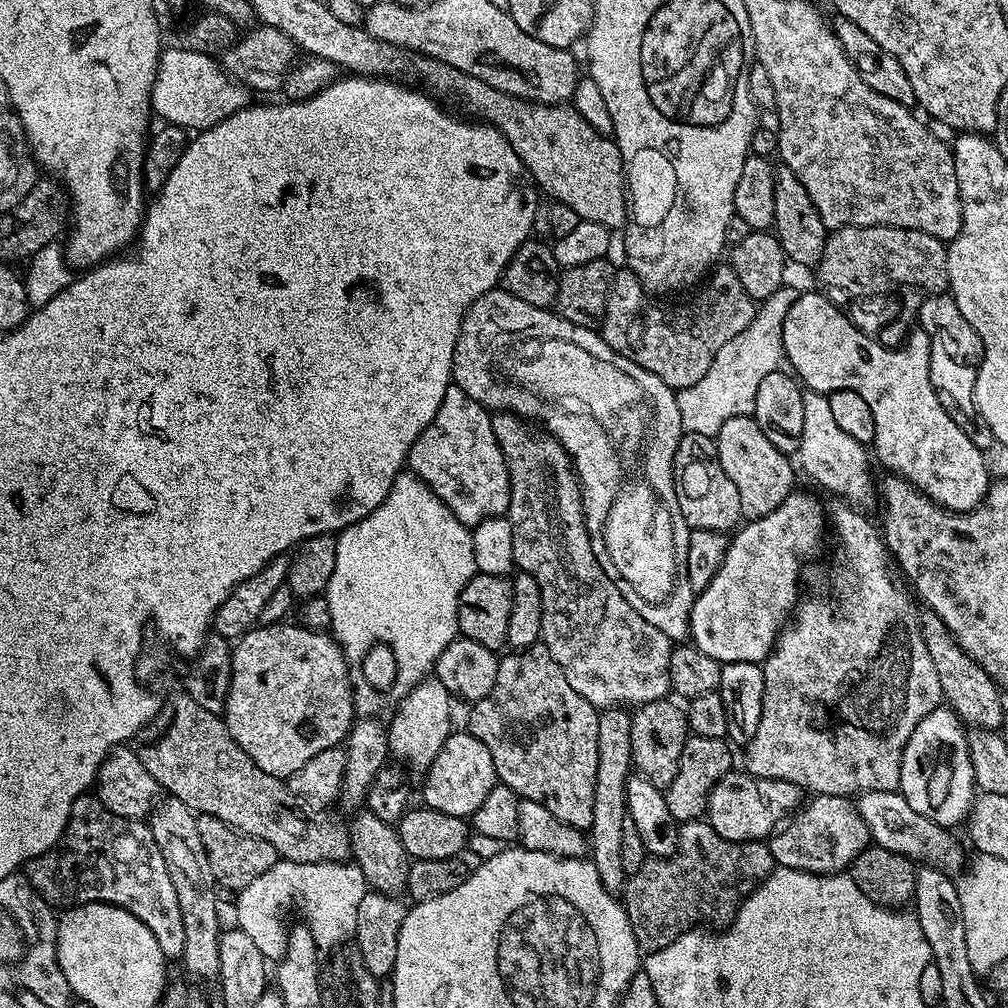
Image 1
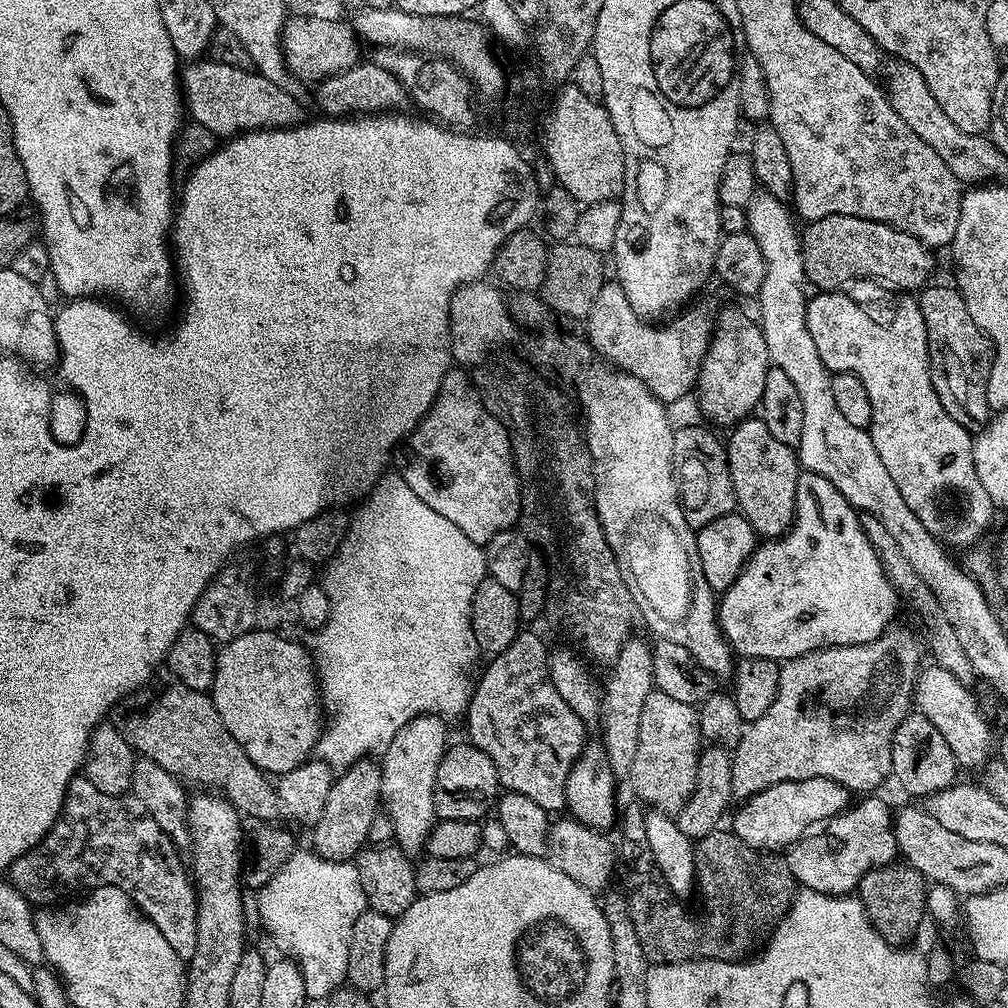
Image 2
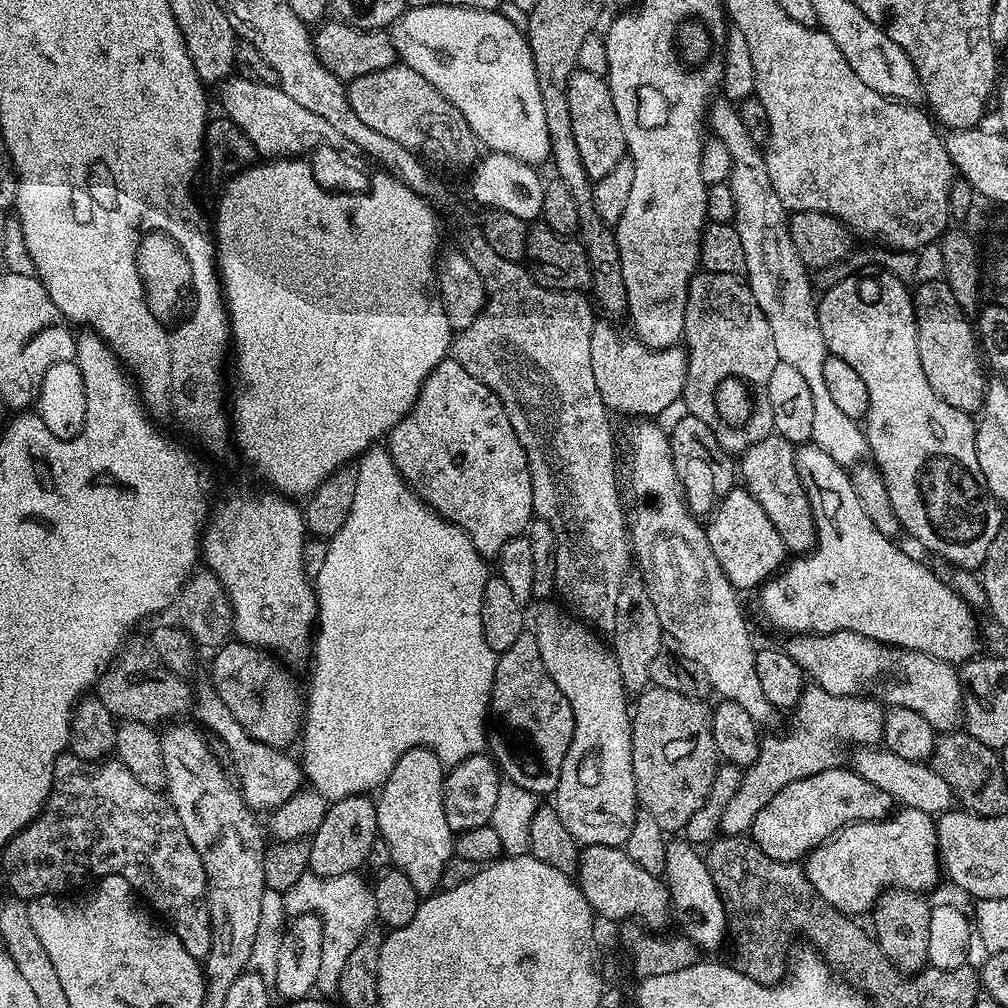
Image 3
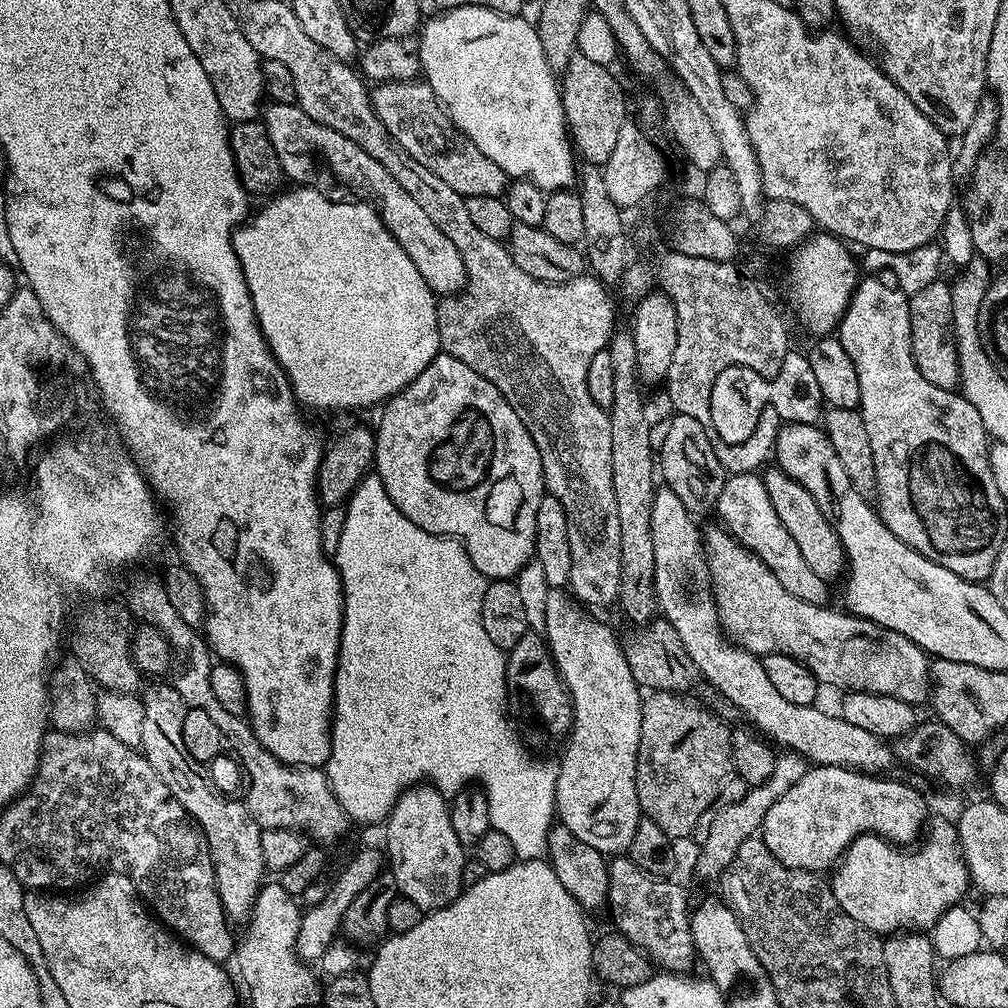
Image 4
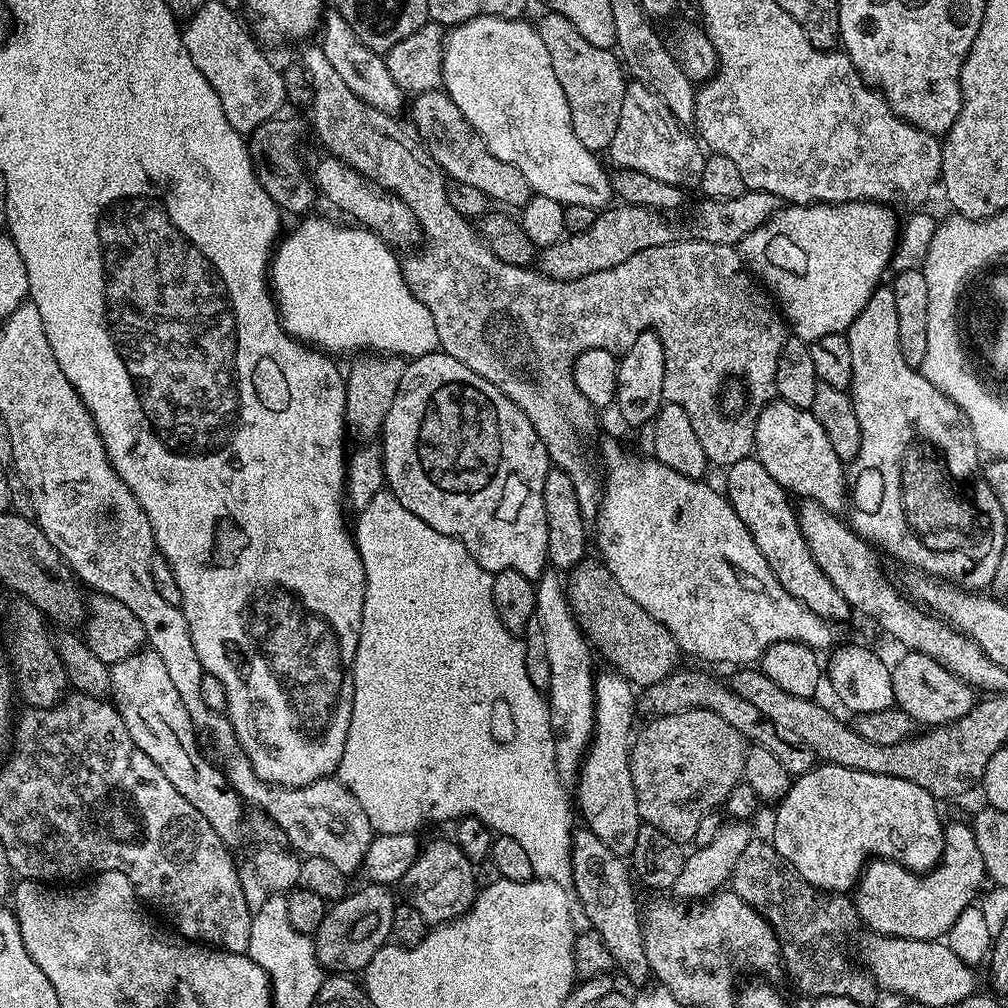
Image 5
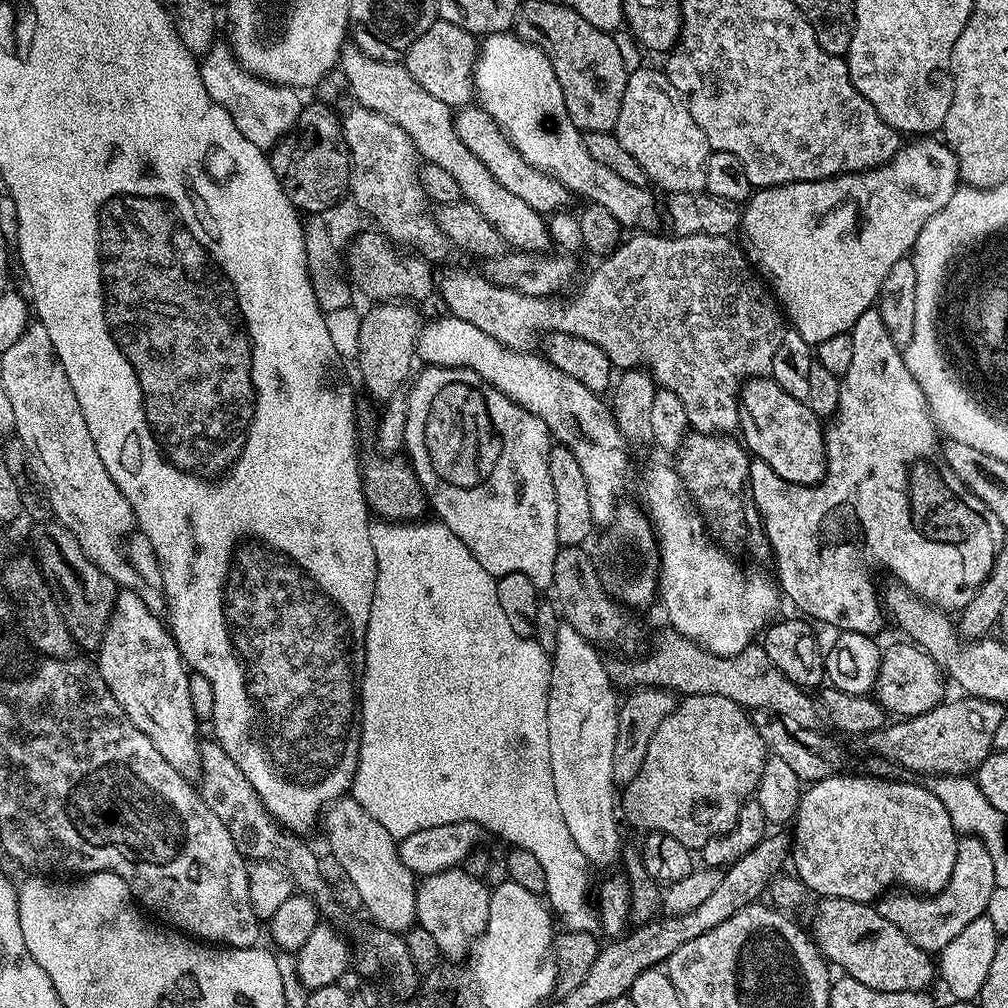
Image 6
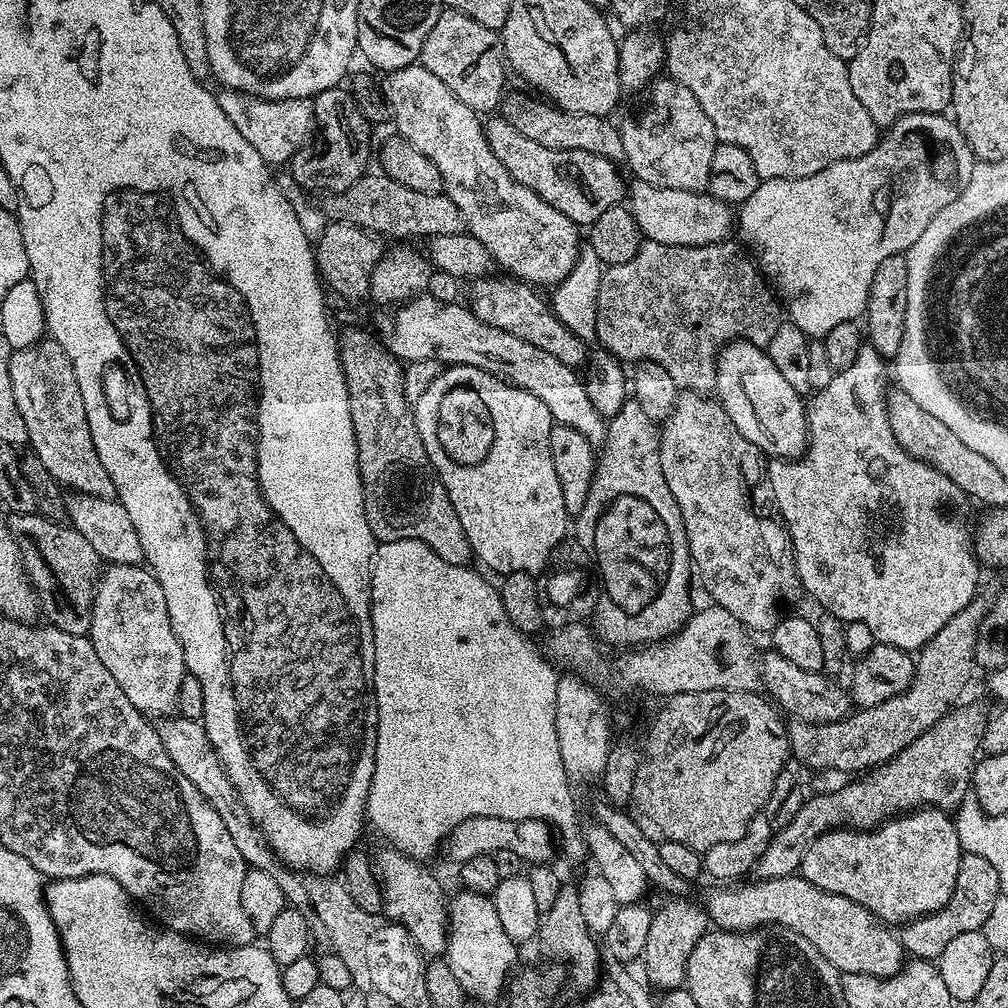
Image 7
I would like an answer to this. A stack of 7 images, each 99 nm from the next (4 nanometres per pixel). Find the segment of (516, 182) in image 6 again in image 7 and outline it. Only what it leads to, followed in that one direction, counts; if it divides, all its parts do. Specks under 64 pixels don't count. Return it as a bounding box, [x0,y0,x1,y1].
[484,114,626,226]

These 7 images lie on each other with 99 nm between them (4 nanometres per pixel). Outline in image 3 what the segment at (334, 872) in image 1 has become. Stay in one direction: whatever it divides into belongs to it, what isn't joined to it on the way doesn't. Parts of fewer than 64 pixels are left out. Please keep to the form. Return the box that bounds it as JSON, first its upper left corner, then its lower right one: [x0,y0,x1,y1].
[284,872,377,996]

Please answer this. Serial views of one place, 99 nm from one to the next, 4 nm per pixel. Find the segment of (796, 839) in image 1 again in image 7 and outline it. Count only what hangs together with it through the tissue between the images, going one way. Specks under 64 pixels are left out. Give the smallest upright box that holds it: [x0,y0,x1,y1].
[898,852,1001,961]

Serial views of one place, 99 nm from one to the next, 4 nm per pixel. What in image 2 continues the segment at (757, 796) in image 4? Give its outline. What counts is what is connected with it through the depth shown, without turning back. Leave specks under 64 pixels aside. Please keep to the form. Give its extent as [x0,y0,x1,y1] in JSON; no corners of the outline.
[731,626,922,802]

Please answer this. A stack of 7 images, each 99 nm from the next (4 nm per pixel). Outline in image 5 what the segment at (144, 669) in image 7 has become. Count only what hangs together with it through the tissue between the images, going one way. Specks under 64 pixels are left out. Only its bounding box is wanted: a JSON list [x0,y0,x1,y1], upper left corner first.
[111,650,246,850]

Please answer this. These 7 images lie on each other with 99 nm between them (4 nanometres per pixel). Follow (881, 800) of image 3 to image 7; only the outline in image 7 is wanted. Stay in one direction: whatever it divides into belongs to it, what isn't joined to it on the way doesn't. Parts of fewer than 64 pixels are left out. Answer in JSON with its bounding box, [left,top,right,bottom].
[799,808,962,926]

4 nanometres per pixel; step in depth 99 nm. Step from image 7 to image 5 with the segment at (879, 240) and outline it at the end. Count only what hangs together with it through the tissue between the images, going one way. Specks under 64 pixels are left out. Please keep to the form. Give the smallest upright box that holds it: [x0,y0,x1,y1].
[738,200,898,342]

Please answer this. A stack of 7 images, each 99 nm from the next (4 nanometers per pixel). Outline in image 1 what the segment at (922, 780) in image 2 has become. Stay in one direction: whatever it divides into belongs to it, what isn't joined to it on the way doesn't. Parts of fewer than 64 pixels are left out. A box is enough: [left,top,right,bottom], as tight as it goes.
[900,708,978,830]

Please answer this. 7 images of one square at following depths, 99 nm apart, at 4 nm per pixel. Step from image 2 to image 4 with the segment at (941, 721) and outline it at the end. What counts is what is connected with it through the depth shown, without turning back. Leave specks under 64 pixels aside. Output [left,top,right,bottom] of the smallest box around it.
[703,527,930,706]

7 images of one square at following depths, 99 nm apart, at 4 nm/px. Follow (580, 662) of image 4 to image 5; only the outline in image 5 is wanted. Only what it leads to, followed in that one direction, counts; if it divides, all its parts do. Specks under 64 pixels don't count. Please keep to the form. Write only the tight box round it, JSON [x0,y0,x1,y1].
[577,670,642,857]

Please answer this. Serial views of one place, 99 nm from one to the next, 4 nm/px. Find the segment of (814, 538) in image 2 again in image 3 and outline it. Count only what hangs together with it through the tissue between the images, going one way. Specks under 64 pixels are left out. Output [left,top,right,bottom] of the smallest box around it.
[759,442,980,666]

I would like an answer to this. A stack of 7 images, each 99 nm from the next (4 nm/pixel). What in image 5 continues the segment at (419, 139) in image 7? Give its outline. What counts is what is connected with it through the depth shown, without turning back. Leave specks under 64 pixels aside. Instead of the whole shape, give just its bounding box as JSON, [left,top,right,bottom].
[318,10,406,117]

